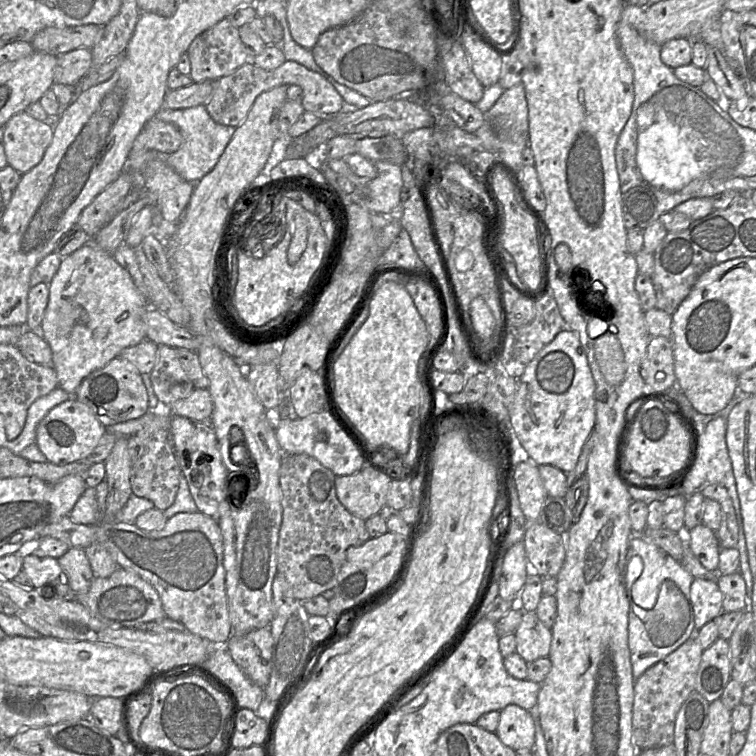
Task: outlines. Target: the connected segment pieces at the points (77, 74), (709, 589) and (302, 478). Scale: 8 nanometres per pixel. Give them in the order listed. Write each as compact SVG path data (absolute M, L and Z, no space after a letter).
M78 48L57 56L53 81L57 84L75 86L88 73L92 64L89 48Z
M694 578L690 587L696 630L720 616L723 611L723 593L716 581Z
M283 453L279 469L282 522L277 546L277 572L283 574L291 589L291 595L299 601L334 588L346 550L351 546L359 546L370 538L365 520L351 514L338 500L335 479L336 475L315 458L307 454Z

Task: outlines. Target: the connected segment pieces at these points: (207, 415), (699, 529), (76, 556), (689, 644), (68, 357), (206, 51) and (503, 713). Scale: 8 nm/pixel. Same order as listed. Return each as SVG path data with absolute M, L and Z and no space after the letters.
M195 388L183 399L175 401L166 412L196 421L210 421L213 412L213 400L208 389Z
M703 523L685 531L687 545L709 571L717 571L721 547L716 532Z
M70 547L63 556L58 558L58 562L75 594L87 593L95 576L85 549Z
M692 636L635 680L632 729L637 751L673 743L676 716L684 701L695 690L703 651L696 636Z
M86 243L62 258L59 269L49 284L49 290L49 301L41 323L42 337L52 350L58 387L74 396L82 381L92 372L105 367L123 349L146 339L145 313L151 306L135 286L129 272L113 258L113 254L92 243Z
M227 18L197 36L190 44L187 55L191 63L190 77L195 83L214 81L228 76L248 63L248 55L240 39L239 29Z
M509 704L500 711L495 733L504 745L514 751L534 749L534 720L529 711L518 705Z

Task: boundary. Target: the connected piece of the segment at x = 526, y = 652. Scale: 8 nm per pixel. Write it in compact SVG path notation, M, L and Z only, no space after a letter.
M524 612L522 621L514 633L516 652L526 661L533 662L548 657L552 631L537 617L536 612Z

